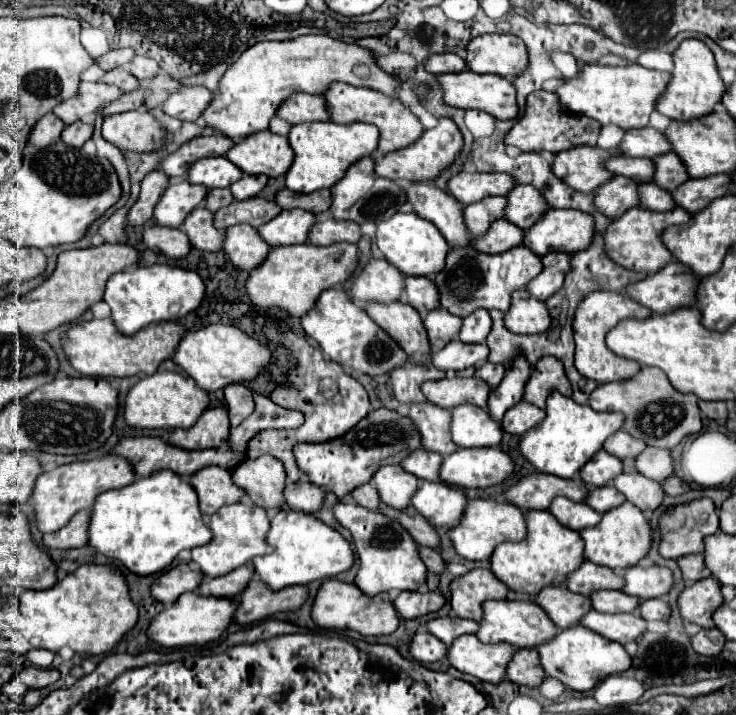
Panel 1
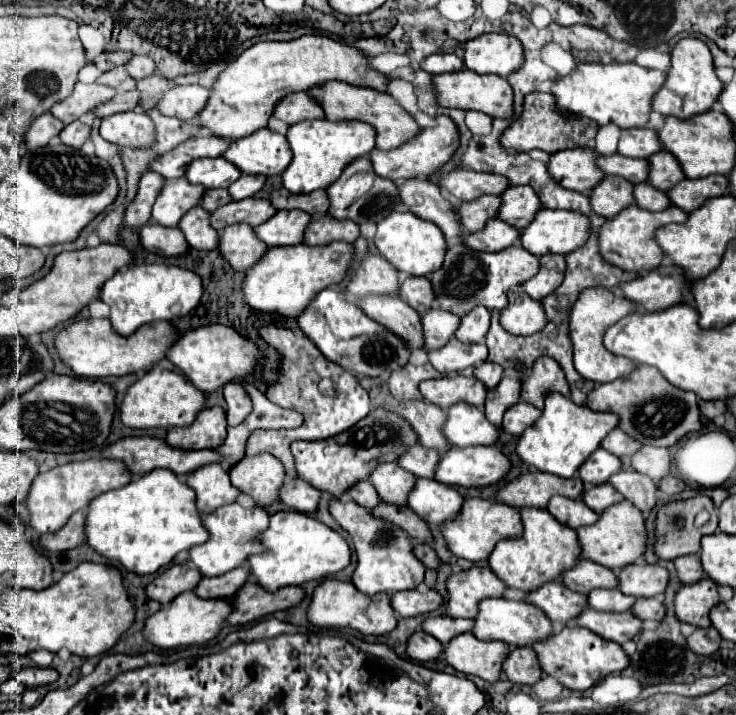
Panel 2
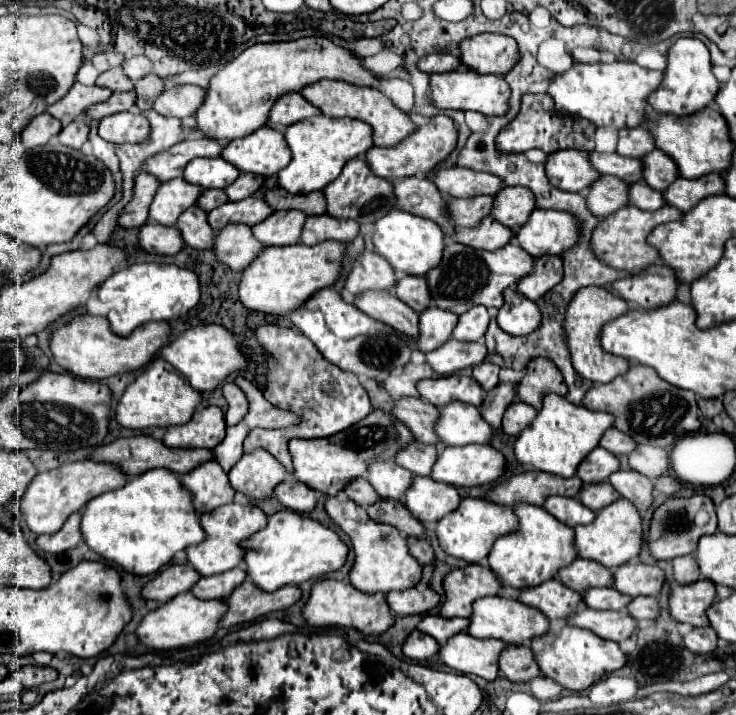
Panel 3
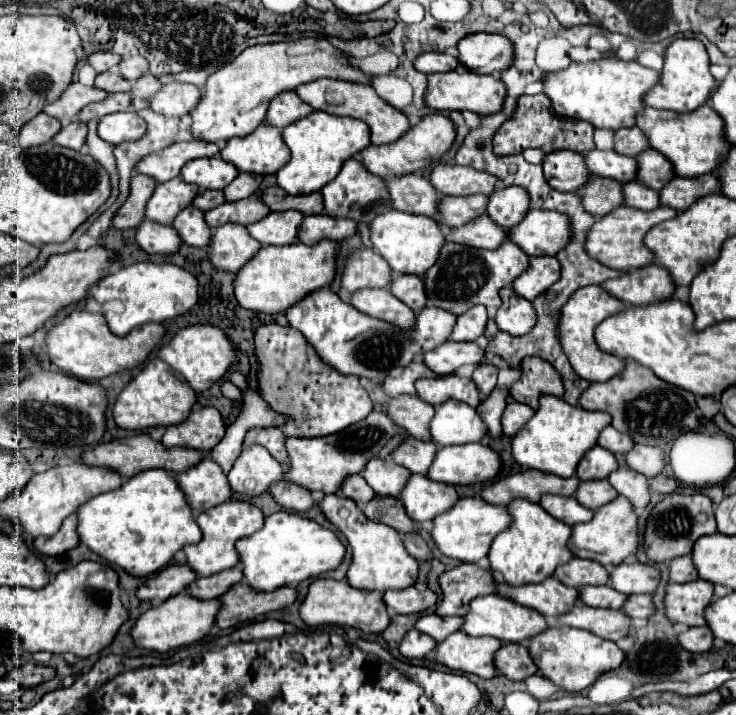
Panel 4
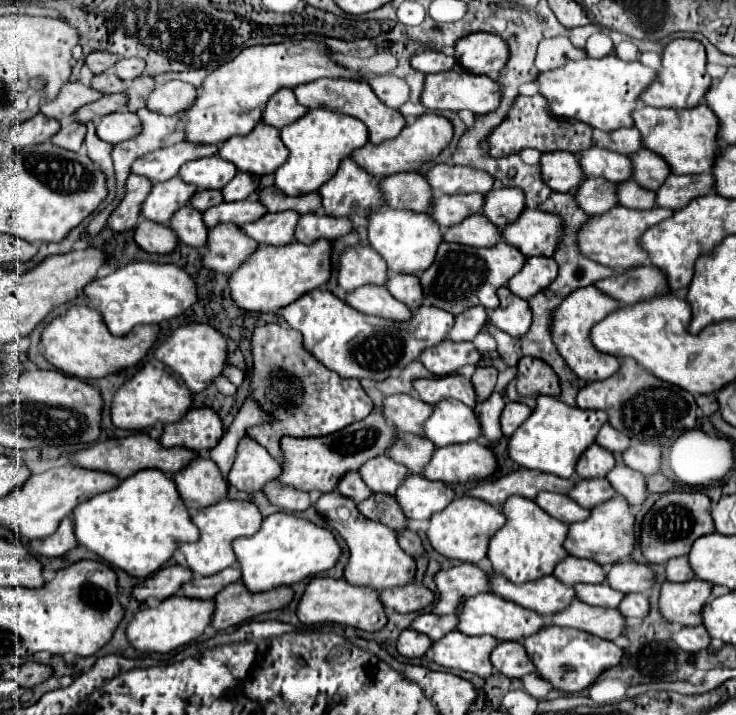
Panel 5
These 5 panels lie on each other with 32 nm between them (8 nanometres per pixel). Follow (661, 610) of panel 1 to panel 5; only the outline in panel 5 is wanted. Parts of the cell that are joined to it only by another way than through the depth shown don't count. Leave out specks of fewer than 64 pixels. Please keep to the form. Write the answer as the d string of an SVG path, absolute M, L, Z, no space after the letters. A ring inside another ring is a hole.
M626 594L618 610L626 618L646 618L646 614L650 610L648 594Z

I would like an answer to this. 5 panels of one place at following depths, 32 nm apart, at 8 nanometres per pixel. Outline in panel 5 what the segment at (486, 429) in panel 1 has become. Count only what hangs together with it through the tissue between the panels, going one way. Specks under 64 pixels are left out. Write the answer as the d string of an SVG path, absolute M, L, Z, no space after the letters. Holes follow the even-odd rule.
M442 400L434 406L432 416L424 424L426 438L436 446L464 444L482 436L480 420L474 408L458 400Z

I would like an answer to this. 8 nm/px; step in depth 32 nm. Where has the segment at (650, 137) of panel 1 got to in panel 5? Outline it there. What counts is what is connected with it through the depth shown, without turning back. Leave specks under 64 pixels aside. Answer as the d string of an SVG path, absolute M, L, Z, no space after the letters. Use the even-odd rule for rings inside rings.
M618 128L612 132L610 150L630 156L632 152L638 152L642 148L642 136L636 128Z

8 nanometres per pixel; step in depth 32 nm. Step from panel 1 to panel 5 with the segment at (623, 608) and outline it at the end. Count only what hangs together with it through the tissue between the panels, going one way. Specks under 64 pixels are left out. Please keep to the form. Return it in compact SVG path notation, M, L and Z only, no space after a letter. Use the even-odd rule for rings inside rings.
M580 584L574 586L576 598L590 606L602 606L602 608L618 608L624 594L612 590L608 584Z

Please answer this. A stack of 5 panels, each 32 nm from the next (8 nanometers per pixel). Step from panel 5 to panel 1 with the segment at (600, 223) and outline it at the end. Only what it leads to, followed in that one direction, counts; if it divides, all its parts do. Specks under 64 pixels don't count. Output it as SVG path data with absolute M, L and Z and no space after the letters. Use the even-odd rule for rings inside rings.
M632 208L632 210L628 210L628 214L620 216L618 220L614 220L614 224L608 226L608 230L606 230L606 252L616 264L620 264L628 270L636 270L642 274L656 274L660 268L664 268L672 260L672 252L662 242L662 232L668 226L686 224L690 218L692 218L692 214L686 212L684 208L674 208L672 212Z

